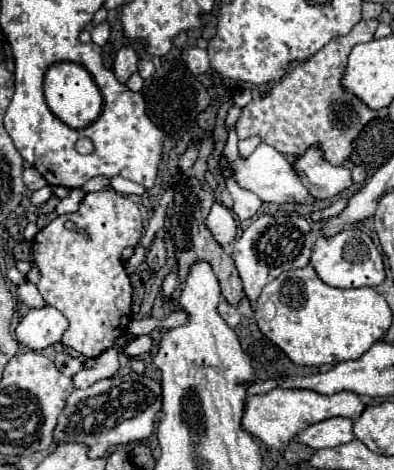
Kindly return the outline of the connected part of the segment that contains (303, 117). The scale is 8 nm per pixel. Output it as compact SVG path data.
M360 20L346 36L330 40L322 50L290 70L270 88L270 92L264 92L264 96L260 96L260 90L254 90L252 102L244 106L242 116L236 122L238 138L260 136L264 144L270 144L288 156L300 156L306 148L320 144L326 160L340 166L352 152L352 140L372 118L376 118L374 110L356 96L346 94L340 86L350 50L360 42L370 42L376 26L378 20Z

